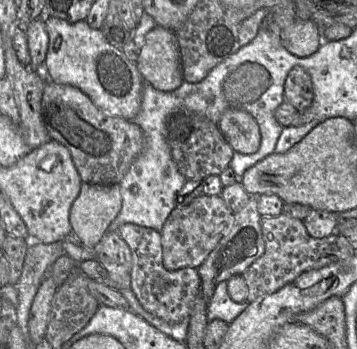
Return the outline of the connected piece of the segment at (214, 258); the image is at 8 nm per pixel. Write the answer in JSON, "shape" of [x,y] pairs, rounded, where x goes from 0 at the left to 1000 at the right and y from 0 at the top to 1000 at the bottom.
{"shape":[[[703,562],[681,596],[653,616],[653,639],[641,662],[563,754],[552,777],[560,794],[560,842],[585,865],[599,831],[622,805],[639,805],[658,788],[675,788],[742,716],[731,662],[731,616],[720,599],[720,564]]]}

